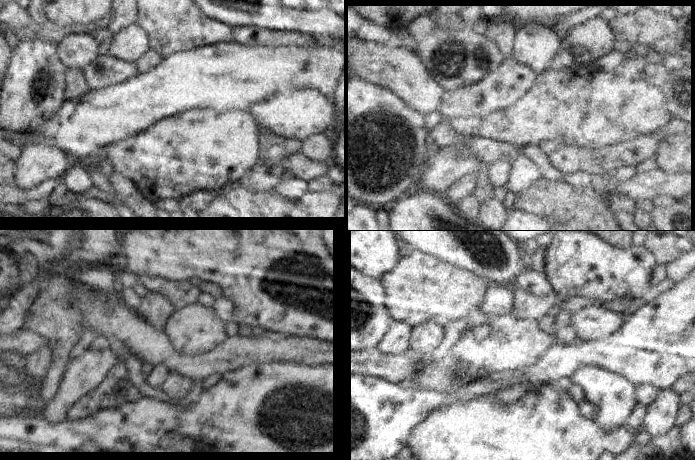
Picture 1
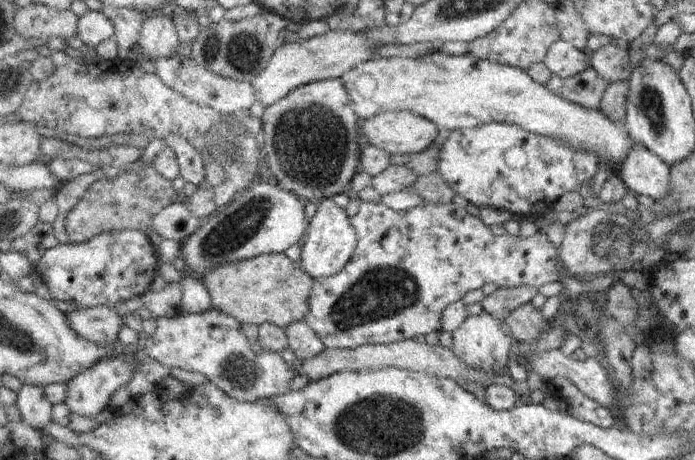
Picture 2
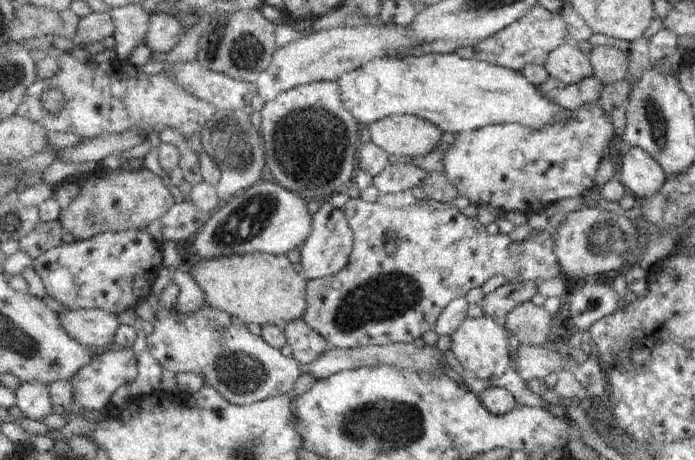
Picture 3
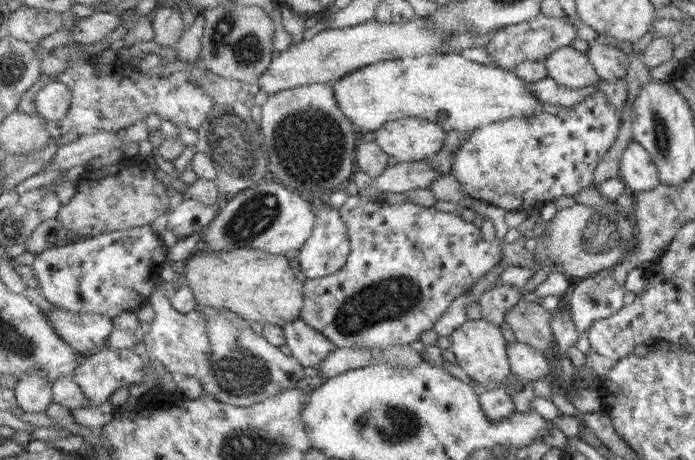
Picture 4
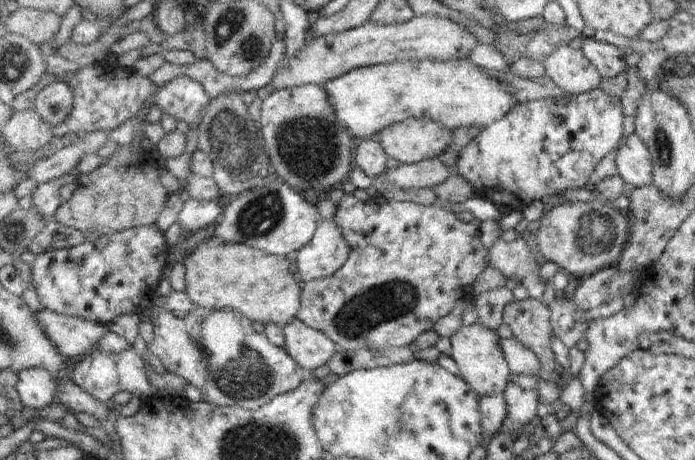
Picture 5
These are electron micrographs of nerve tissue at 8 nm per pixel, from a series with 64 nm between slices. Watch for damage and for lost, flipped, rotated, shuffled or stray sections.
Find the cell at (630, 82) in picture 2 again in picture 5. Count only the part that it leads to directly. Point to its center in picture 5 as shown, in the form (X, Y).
(661, 122)

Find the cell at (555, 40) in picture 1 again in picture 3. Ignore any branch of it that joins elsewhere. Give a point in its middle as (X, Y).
(166, 33)

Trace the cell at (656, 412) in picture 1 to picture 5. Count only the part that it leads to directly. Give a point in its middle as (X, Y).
(36, 386)

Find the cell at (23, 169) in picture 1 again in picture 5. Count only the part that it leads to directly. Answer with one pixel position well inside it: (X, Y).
(634, 167)

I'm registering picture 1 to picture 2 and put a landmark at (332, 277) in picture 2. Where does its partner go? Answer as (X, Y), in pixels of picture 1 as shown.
(365, 277)

